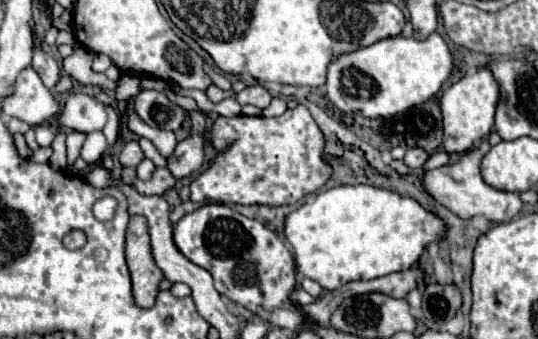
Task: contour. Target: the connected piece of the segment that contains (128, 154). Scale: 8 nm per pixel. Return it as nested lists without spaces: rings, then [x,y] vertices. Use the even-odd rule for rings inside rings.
[[[127,142],[123,146],[123,152],[121,152],[119,160],[121,160],[123,166],[133,166],[135,168],[143,160],[143,150],[141,150],[139,142]]]

